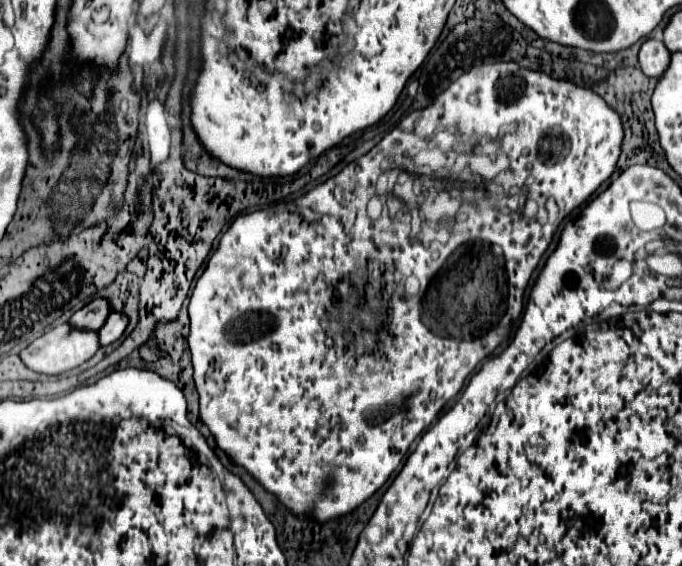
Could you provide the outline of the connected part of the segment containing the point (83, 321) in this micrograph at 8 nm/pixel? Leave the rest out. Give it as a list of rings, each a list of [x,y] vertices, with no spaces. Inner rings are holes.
[[[95,297],[89,305],[79,309],[71,317],[71,325],[75,325],[77,329],[95,329],[95,331],[99,331],[99,327],[105,323],[107,315],[109,315],[109,303],[101,297]]]

